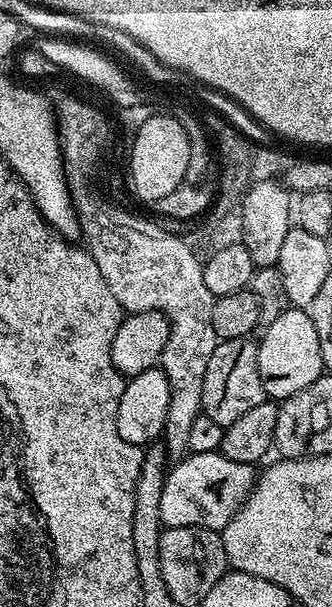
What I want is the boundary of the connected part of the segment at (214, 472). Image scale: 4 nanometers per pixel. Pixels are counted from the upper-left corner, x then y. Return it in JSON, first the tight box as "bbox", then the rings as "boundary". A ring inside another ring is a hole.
{"bbox":[159,452,255,532],"boundary":[[[203,452],[202,454],[190,453],[188,456],[180,459],[176,463],[177,466],[168,471],[165,476],[165,483],[163,484],[163,500],[159,500],[159,512],[161,513],[161,524],[162,527],[168,528],[174,526],[175,528],[187,528],[188,526],[202,526],[204,530],[216,530],[220,532],[227,523],[232,520],[235,515],[239,512],[239,508],[243,503],[245,503],[250,494],[253,492],[253,487],[255,485],[255,470],[253,466],[248,466],[247,464],[239,464],[235,460],[227,460],[227,456],[223,456],[220,452]]]}

